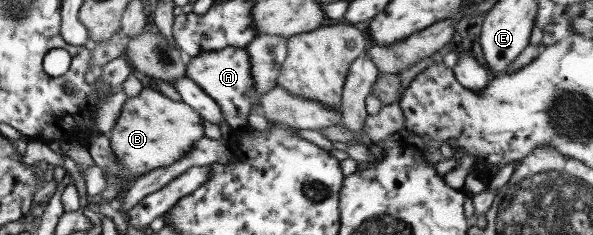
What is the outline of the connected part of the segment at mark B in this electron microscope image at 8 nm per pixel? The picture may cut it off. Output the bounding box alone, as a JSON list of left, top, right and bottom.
[96,88,204,201]

